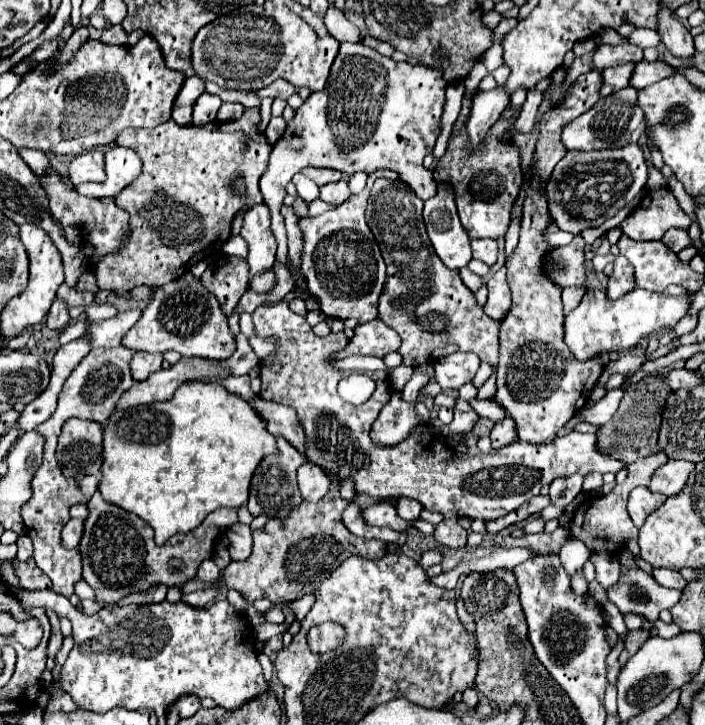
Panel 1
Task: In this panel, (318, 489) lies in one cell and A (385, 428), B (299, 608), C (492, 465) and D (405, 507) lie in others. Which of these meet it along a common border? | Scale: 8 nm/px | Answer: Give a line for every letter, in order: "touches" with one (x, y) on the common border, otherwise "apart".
A: apart
B: apart
C: touches (319, 466)
D: apart

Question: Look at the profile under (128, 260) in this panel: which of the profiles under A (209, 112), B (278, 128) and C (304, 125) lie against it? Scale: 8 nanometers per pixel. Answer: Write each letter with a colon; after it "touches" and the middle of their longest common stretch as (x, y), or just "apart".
A: touches (203, 125)
B: touches (267, 139)
C: touches (263, 173)

